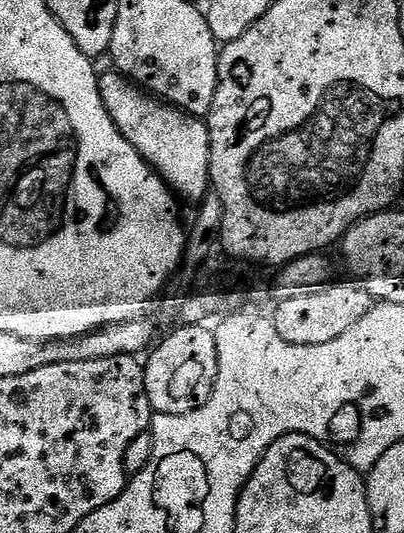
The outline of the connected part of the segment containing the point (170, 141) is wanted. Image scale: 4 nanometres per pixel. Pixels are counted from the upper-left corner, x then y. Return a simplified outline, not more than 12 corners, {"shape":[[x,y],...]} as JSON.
{"shape":[[101,73],[110,120],[181,199],[209,193],[208,124]]}

